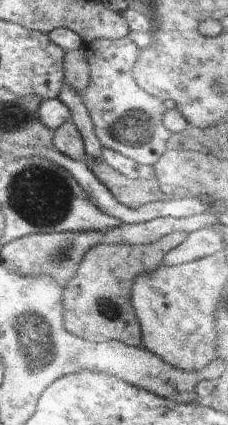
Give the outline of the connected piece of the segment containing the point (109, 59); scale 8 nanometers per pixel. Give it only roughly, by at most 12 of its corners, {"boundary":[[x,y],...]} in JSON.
{"boundary":[[94,38],[82,100],[96,138],[138,164],[170,138],[130,40]]}

